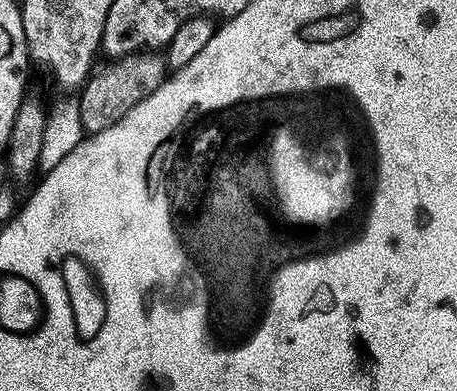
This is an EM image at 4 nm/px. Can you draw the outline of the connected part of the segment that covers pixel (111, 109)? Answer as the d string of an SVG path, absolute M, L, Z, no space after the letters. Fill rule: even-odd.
M153 51L128 53L126 57L110 60L108 64L106 69L98 68L79 90L77 110L81 128L86 134L98 133L111 127L116 121L123 119L123 115L127 115L127 111L135 107L135 103L147 99L151 91L158 89L167 80L166 62Z

